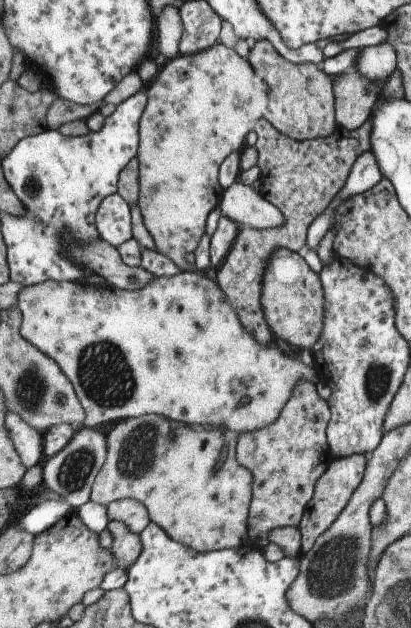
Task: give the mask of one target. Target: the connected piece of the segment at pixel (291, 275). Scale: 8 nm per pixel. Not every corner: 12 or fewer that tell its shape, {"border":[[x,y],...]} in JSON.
{"border":[[301,252],[267,260],[261,307],[274,338],[310,349],[323,285]]}

